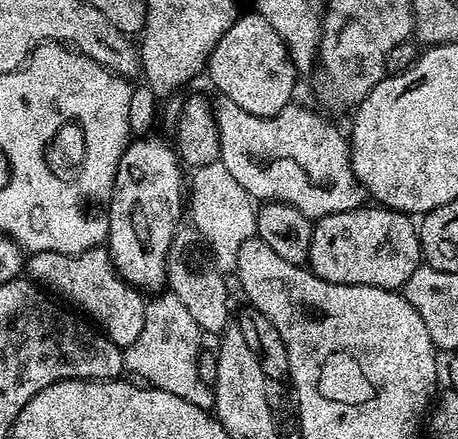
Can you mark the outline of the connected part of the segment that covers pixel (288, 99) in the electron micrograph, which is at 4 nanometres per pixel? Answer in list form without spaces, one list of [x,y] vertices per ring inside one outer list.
[[[255,10],[249,11],[249,16],[237,15],[236,21],[224,34],[221,40],[213,48],[206,67],[206,76],[212,79],[212,84],[219,95],[230,98],[237,106],[242,106],[246,114],[258,114],[259,116],[273,116],[278,114],[285,106],[293,103],[296,92],[296,79],[298,73],[294,62],[282,38],[274,31],[274,26],[266,22],[266,18],[259,16]]]

